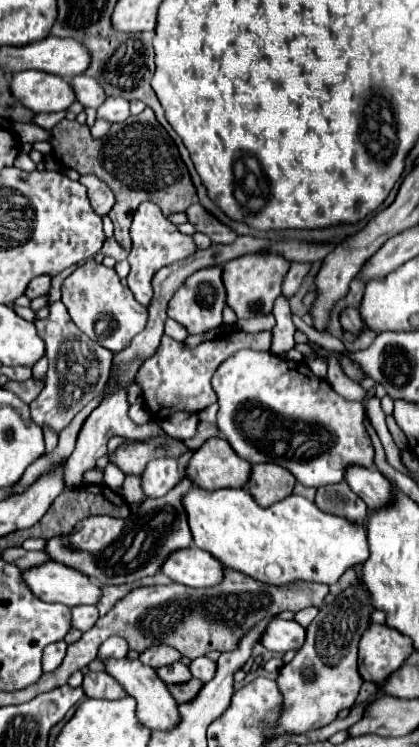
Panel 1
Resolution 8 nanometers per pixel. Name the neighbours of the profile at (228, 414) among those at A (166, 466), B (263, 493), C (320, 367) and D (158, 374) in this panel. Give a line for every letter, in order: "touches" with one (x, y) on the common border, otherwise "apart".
A: apart
B: touches (279, 466)
C: touches (312, 370)
D: touches (228, 358)

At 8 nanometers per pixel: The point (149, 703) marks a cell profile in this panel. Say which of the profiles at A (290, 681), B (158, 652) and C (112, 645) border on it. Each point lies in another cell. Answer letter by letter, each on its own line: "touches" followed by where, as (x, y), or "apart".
A: apart
B: touches (145, 664)
C: touches (114, 658)

